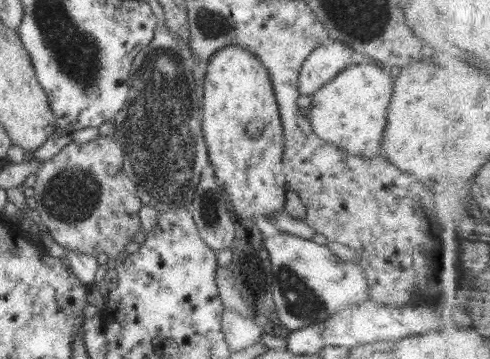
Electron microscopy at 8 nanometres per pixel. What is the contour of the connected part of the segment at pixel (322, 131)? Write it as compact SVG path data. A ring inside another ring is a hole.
M372 62L348 65L311 96L307 117L316 136L354 156L380 156L387 106L392 98L390 73L384 73L380 65Z

